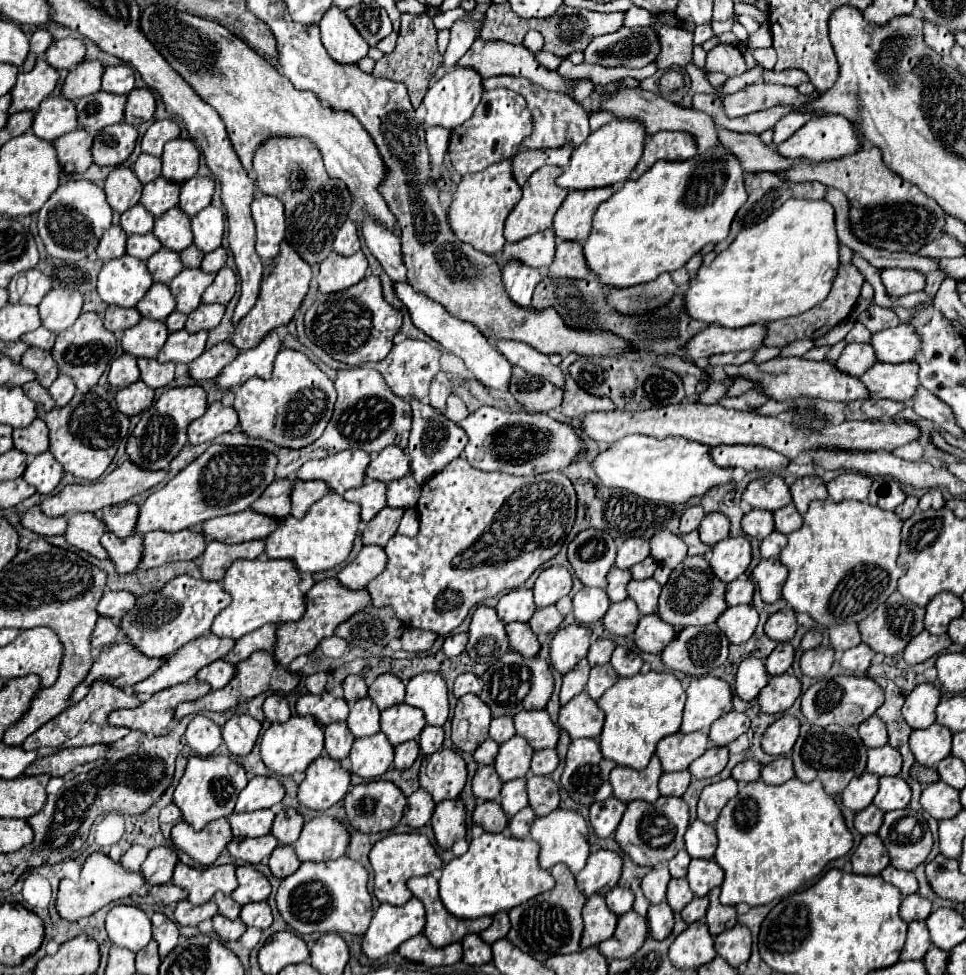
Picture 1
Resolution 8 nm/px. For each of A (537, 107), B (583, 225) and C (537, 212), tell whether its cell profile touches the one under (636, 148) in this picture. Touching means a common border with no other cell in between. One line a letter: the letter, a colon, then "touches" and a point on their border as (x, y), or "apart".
A: touches (584, 140)
B: touches (593, 188)
C: touches (559, 185)

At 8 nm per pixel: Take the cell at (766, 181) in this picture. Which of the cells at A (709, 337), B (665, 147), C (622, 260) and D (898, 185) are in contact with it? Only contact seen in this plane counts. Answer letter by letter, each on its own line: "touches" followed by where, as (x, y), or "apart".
A: apart
B: apart
C: touches (736, 212)
D: touches (801, 181)

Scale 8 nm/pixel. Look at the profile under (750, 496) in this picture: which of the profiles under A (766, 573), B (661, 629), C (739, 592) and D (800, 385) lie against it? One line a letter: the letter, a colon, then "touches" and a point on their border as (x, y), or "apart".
A: apart
B: apart
C: apart
D: apart

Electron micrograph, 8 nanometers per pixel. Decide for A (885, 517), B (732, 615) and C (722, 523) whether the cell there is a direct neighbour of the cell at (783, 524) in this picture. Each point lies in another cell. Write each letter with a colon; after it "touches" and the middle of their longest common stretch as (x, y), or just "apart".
A: touches (799, 527)
B: apart
C: apart

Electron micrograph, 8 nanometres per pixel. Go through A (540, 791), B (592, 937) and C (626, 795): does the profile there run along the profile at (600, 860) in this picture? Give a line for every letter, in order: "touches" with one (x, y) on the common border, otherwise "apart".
A: apart
B: touches (594, 893)
C: apart

